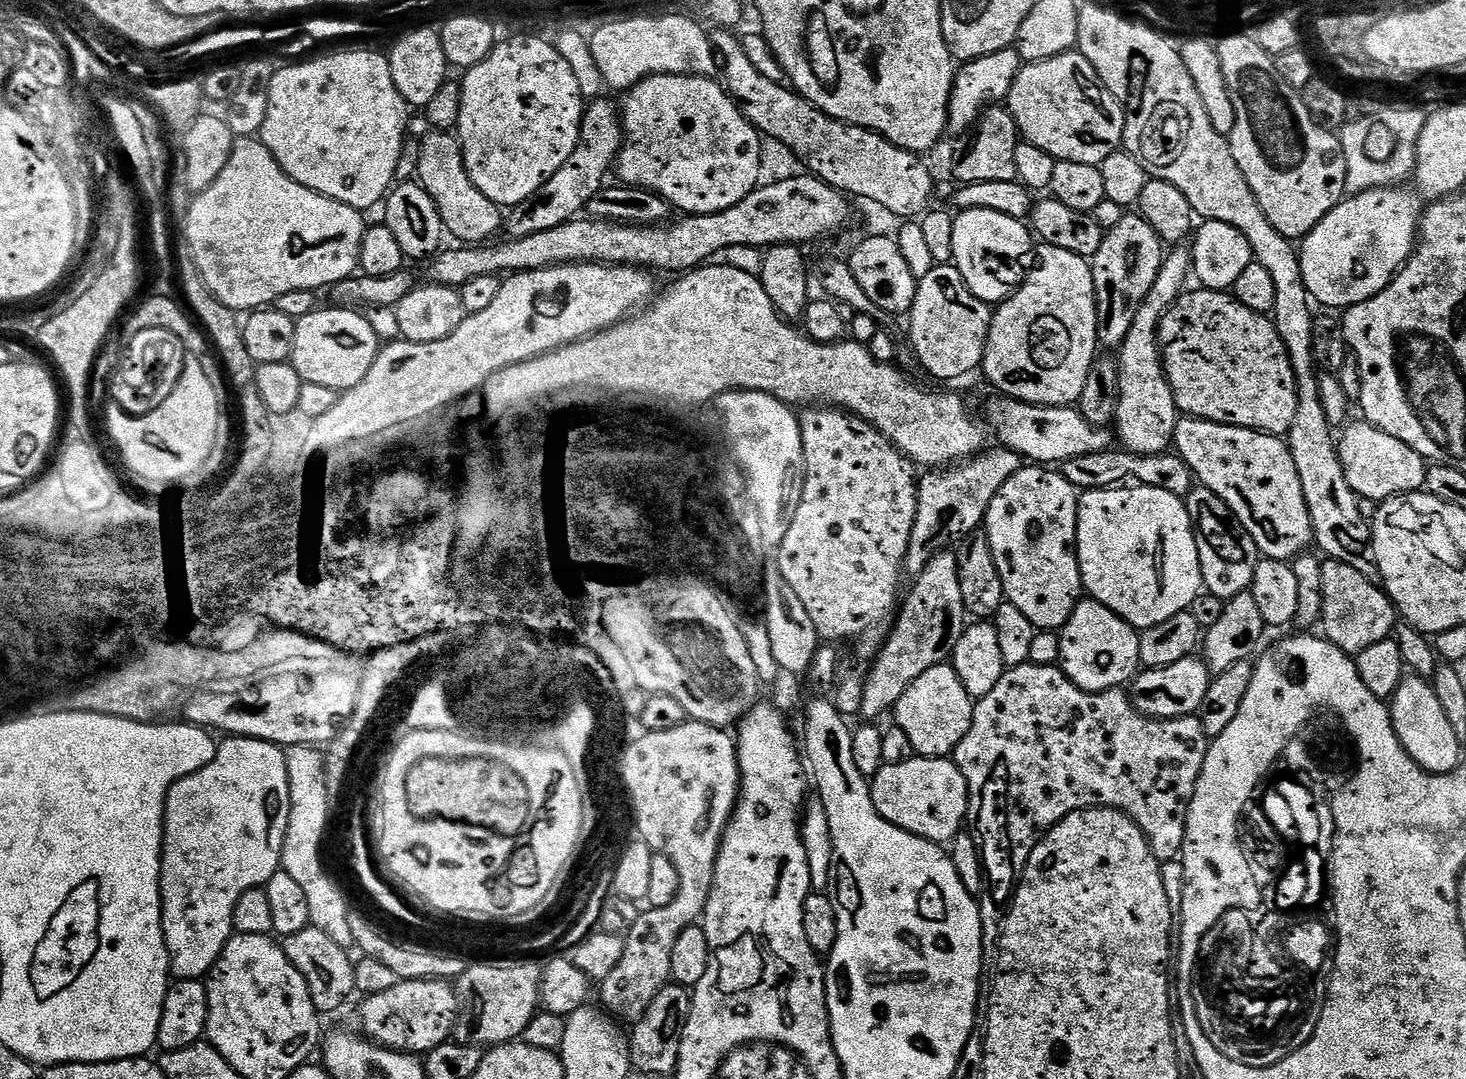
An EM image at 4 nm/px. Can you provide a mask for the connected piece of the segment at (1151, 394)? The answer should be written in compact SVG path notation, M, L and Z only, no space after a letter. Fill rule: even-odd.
M1184 246L1173 247L1165 255L1158 270L1158 278L1154 278L1154 286L1150 286L1150 294L1144 299L1142 306L1138 306L1138 314L1134 314L1130 334L1126 334L1118 349L1120 401L1114 421L1114 436L1119 443L1120 440L1124 443L1121 444L1123 451L1132 452L1136 456L1167 452L1173 447L1172 439L1178 413L1172 387L1164 369L1159 330L1162 318L1172 309L1177 298L1184 295L1184 283L1188 276L1190 280L1191 272L1191 251Z

